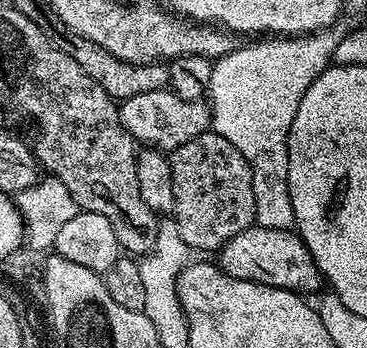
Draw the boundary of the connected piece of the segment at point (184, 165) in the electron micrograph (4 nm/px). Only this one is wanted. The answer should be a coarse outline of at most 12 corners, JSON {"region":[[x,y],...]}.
{"region":[[212,131],[172,150],[190,250],[256,222],[249,165]]}

